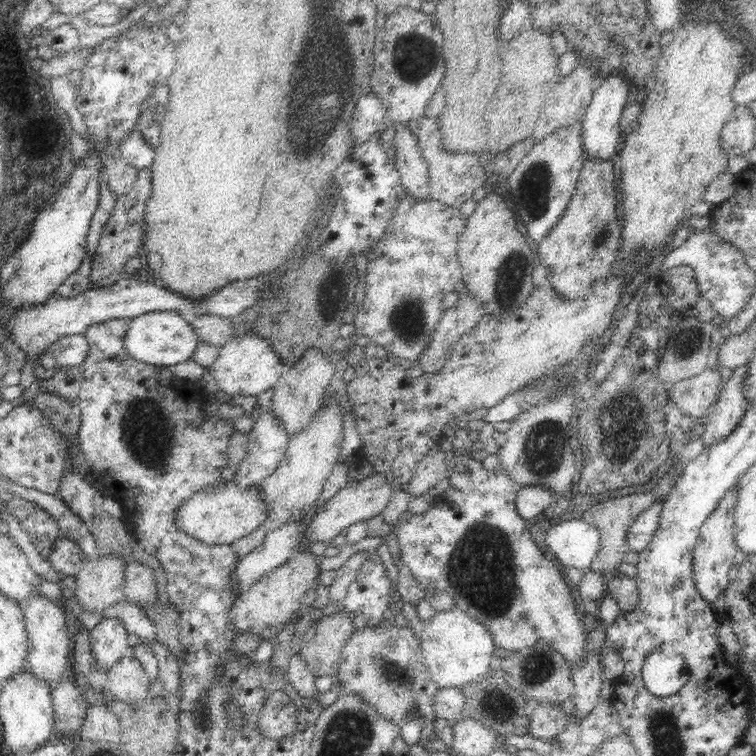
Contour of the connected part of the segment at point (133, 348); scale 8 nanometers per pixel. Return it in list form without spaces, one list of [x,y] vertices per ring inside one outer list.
[[[149,312],[127,321],[129,325],[123,340],[125,351],[132,358],[164,368],[180,362],[191,363],[190,358],[199,345],[198,335],[191,323],[178,312]]]

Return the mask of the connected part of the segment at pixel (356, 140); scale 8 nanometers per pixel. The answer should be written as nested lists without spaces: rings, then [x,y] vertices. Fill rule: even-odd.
[[[372,92],[366,93],[358,100],[351,120],[351,135],[353,146],[364,144],[368,138],[378,133],[378,128],[385,119],[386,109],[382,107],[382,101]]]

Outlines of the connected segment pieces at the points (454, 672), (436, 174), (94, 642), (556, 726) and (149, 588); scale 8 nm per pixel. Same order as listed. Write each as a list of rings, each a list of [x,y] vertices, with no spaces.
[[[454,607],[437,612],[425,623],[420,643],[424,665],[440,689],[460,688],[466,683],[482,680],[488,670],[494,668],[498,654],[493,634],[486,626]]]
[[[423,117],[417,122],[420,152],[429,169],[430,197],[448,206],[461,207],[466,200],[472,198],[476,189],[488,186],[484,182],[488,178],[486,178],[482,164],[478,159],[479,155],[443,150],[438,118]]]
[[[105,618],[97,624],[90,632],[90,642],[92,655],[96,658],[96,663],[105,671],[116,665],[122,658],[131,656],[131,647],[128,644],[129,632],[118,618]]]
[[[538,702],[530,707],[529,713],[529,732],[540,740],[552,740],[568,724],[566,712],[553,704]]]
[[[137,561],[128,562],[126,569],[125,602],[140,604],[152,602],[152,596],[156,594],[155,570],[148,565]]]

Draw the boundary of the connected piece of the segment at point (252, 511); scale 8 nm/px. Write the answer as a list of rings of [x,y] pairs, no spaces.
[[[233,479],[225,482],[216,482],[214,485],[204,487],[193,494],[182,506],[176,510],[176,527],[190,537],[206,545],[232,545],[236,540],[241,540],[251,532],[255,532],[268,518],[268,507],[261,501],[260,485],[250,486],[242,490],[233,483]]]

